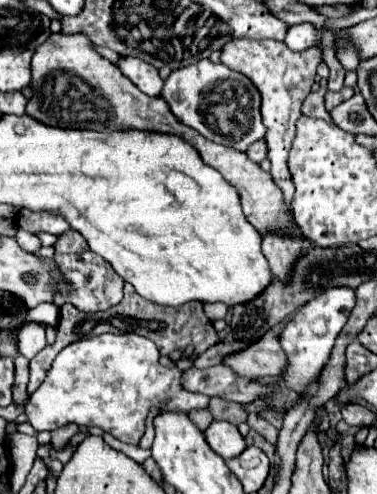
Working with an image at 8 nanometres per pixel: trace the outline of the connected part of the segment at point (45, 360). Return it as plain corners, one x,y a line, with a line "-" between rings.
126,282
124,284
124,298
120,304
108,308
106,312
80,312
76,310
76,306
72,304
64,304
60,308
60,322
58,322
58,334
56,334
56,342
48,344
44,350
38,352
38,356
34,360
30,360
30,382
28,382
28,396
44,382
52,360
56,358
56,354
66,348
68,344
76,342
76,340
84,340
84,338
94,338
100,336
104,332
114,332
114,334
126,334
126,332
134,332
140,334
148,340
152,340
162,356
172,354
174,350
182,350
182,354
188,350
192,350
194,354
200,354
204,350
208,350
210,346
214,346
218,342
218,334
212,326
212,322
206,318
204,310
202,310
202,302
188,302
180,308
170,308
170,306
160,306
154,302
148,302
146,298
142,298
140,294
136,294
132,290
132,286

